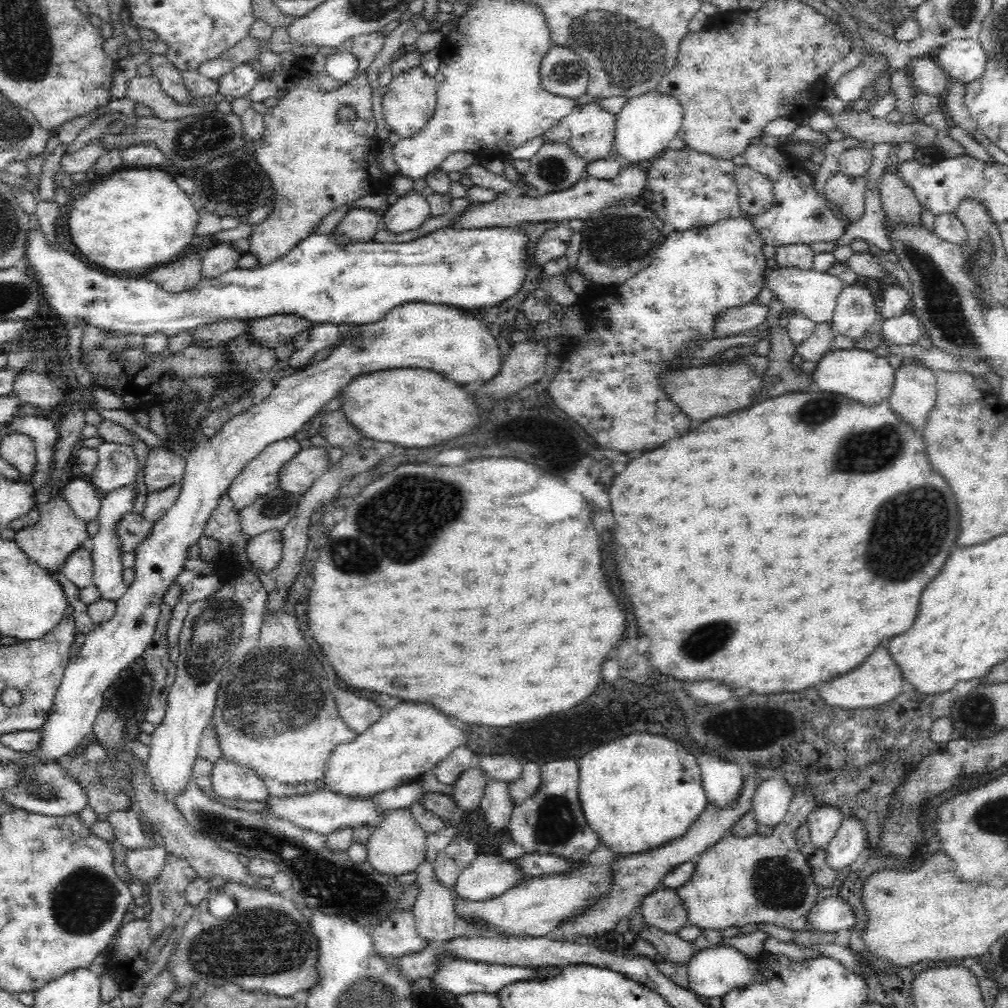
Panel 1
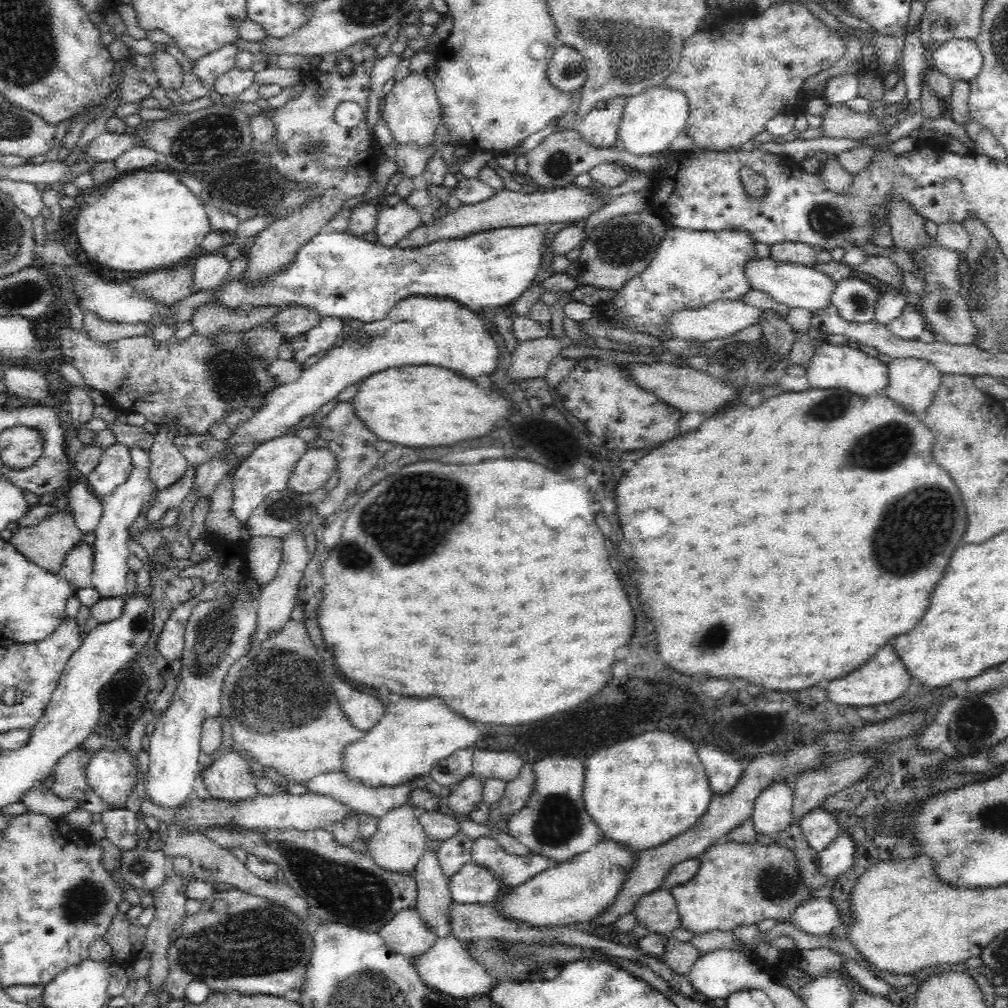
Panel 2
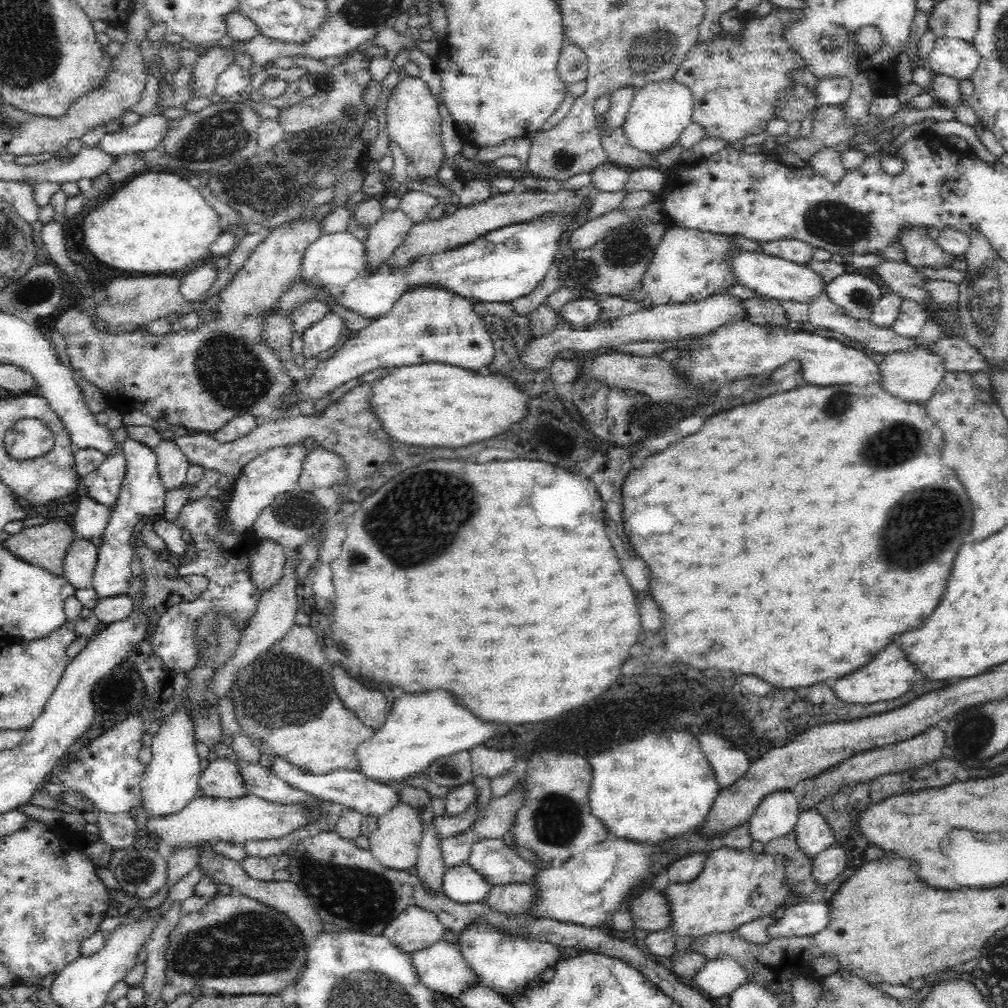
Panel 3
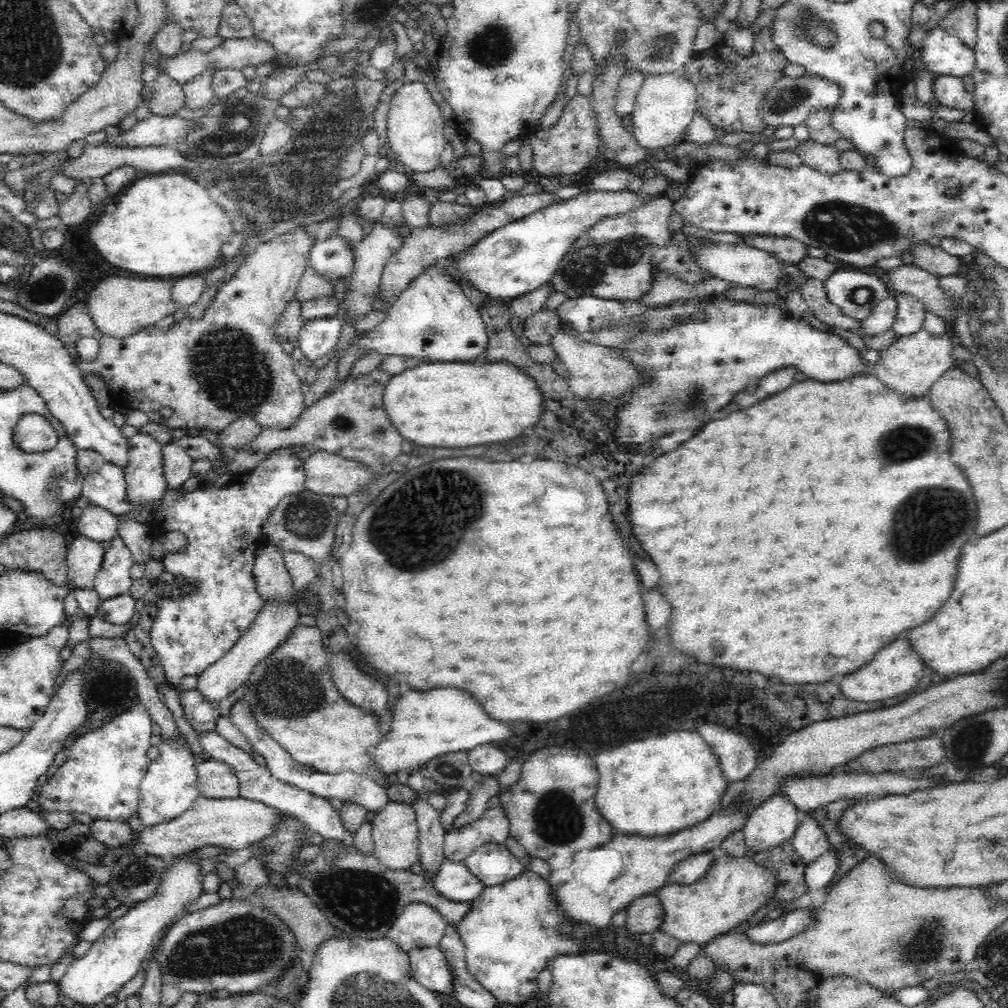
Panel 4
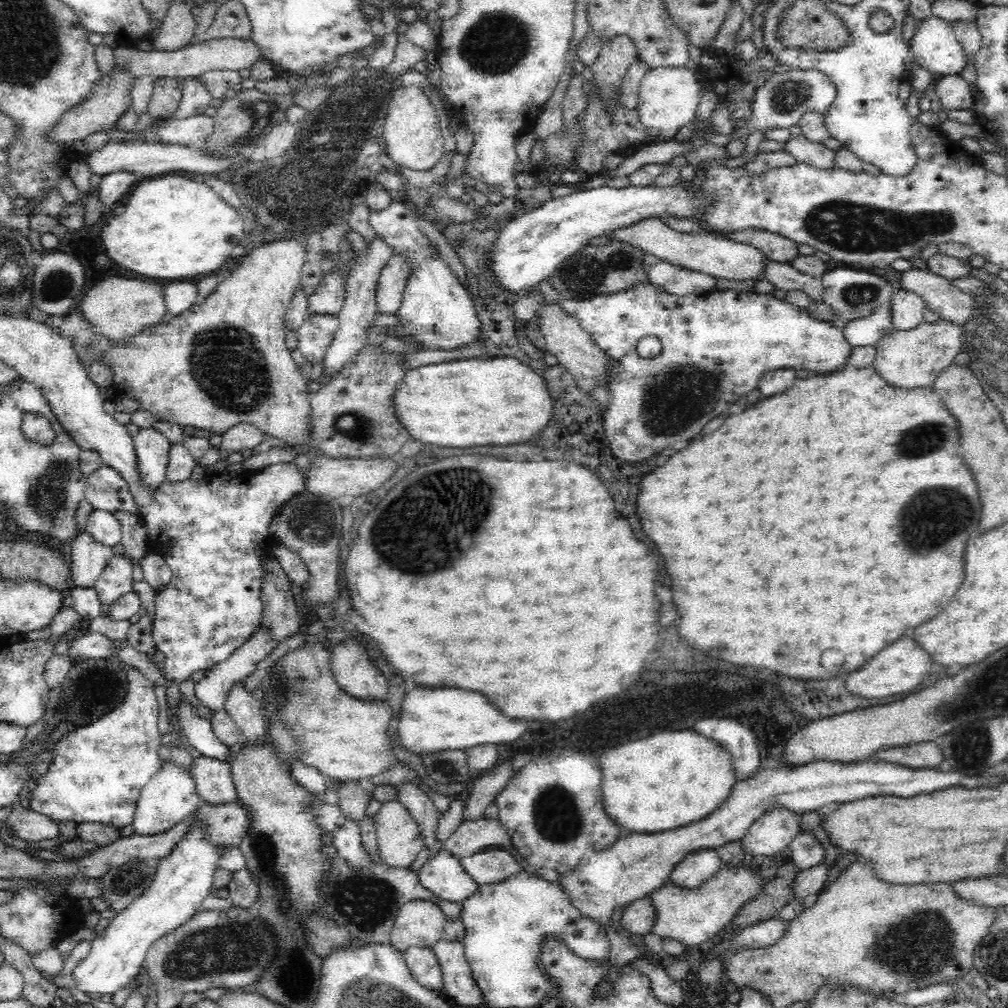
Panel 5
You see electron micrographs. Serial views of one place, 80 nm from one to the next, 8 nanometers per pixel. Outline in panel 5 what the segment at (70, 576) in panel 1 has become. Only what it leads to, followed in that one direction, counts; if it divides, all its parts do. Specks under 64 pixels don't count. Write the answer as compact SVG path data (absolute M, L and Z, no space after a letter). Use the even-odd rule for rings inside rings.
M84 531L78 534L78 536L72 541L72 550L70 550L70 561L72 569L72 578L74 579L71 586L76 587L92 587L95 581L100 577L100 574L104 571L104 567L110 562L110 559L114 556L113 549L104 544L100 544L94 540L94 537Z

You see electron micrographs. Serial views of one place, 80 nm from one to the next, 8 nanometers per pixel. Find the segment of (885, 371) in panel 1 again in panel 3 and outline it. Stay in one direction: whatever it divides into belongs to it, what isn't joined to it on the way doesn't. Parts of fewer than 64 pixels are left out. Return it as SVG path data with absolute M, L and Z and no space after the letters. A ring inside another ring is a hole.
M746 314L746 320L738 320L734 323L727 323L726 325L721 325L716 330L710 330L710 332L706 332L706 334L698 334L698 336L682 336L681 339L684 344L682 346L677 345L675 348L679 351L682 351L684 353L685 358L682 358L677 364L672 364L672 366L676 366L678 370L682 371L682 374L686 375L686 378L691 379L692 382L696 383L696 386L703 387L704 390L713 390L716 391L716 396L726 396L726 394L729 394L729 387L730 384L733 383L735 380L744 378L746 376L749 377L755 377L759 374L770 374L773 370L776 370L780 365L786 364L788 362L798 362L801 366L801 372L804 375L804 378L806 382L809 385L814 386L830 386L830 385L854 385L854 386L860 386L861 388L866 385L870 384L878 384L880 380L880 369L878 364L874 363L869 353L865 350L861 351L859 349L856 349L855 347L845 345L841 341L838 341L838 339L830 338L830 337L824 337L822 335L818 335L811 331L810 328L804 327L804 326L786 326L786 327L774 327L770 325L758 325L754 323L750 323L748 321L748 315Z

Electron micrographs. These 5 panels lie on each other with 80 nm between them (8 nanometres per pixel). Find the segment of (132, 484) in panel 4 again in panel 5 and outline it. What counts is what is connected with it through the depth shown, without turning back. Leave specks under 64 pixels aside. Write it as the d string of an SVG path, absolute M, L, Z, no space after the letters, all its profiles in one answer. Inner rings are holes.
M153 427L144 428L134 438L137 456L137 472L148 489L166 480L168 455L173 444Z

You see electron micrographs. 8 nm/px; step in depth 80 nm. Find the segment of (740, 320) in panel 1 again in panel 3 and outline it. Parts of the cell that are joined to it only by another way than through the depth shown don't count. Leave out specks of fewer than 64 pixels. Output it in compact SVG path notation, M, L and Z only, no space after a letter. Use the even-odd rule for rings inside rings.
M712 294L704 301L667 304L653 310L643 309L640 312L624 314L612 320L600 320L593 329L574 330L570 324L562 320L558 322L553 334L530 340L528 348L522 352L522 364L532 369L547 370L551 359L561 350L580 350L588 353L592 350L611 350L613 347L624 346L633 342L643 341L678 341L682 336L698 336L721 325L746 320L746 310L730 295Z

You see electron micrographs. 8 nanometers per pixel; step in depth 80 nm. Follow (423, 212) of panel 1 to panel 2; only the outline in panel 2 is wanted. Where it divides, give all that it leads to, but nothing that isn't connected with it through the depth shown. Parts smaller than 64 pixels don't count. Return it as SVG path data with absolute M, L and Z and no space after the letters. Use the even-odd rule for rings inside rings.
M401 201L396 206L384 207L377 216L374 234L376 245L391 247L399 244L410 230L420 226L420 213Z

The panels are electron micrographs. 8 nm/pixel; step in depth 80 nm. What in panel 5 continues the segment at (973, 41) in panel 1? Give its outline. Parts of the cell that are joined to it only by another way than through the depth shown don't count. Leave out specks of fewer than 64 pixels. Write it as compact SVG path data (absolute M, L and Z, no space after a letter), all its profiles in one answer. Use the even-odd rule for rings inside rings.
M932 15L920 21L907 44L915 64L926 68L929 72L944 74L944 76L959 75L960 71L967 68L967 54L957 41L949 20Z

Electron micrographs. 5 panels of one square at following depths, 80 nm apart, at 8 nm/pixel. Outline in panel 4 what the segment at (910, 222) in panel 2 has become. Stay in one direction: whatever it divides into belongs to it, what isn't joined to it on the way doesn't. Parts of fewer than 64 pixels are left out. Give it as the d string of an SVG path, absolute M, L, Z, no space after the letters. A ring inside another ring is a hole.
M927 242L917 244L911 253L917 267L923 268L938 277L962 272L960 270L962 261L960 261L959 256L948 254L940 247L932 248Z

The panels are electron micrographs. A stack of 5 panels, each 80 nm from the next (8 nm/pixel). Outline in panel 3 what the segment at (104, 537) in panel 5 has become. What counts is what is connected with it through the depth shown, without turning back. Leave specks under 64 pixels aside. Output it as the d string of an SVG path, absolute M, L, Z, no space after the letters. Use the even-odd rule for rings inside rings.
M84 490L78 492L77 508L73 516L78 537L89 541L93 538L101 538L108 526L111 510L94 501Z

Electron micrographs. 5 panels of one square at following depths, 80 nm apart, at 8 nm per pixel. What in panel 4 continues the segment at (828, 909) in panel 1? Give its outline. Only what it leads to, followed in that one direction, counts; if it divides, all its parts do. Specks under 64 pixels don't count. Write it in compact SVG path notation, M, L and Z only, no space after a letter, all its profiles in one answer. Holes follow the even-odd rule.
M814 908L788 911L781 918L762 921L748 928L745 935L753 943L760 943L760 945L788 940L813 924L813 912Z

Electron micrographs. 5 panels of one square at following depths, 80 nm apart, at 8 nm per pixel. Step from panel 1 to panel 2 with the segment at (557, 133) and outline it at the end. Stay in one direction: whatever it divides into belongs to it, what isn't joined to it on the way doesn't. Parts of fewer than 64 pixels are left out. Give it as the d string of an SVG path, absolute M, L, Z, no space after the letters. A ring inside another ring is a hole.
M624 96L609 99L603 109L594 107L581 119L576 117L575 106L573 105L564 114L564 117L558 118L558 126L555 130L560 130L560 128L579 130L581 136L585 140L589 140L589 144L607 149L618 139L617 130L628 99Z

